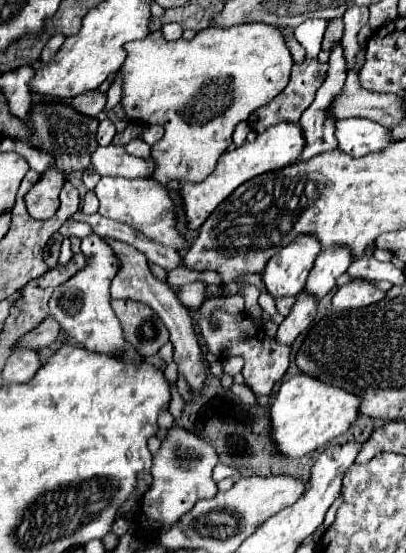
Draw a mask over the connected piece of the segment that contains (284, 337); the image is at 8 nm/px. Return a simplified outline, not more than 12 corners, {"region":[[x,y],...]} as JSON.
{"region":[[299,293],[275,341],[291,345],[315,317],[317,301]]}

